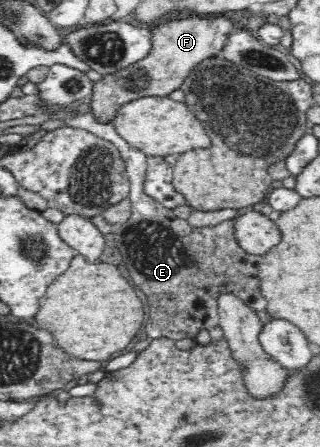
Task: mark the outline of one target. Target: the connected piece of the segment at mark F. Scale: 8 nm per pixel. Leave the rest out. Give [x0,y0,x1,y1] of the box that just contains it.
[91,16,235,123]

